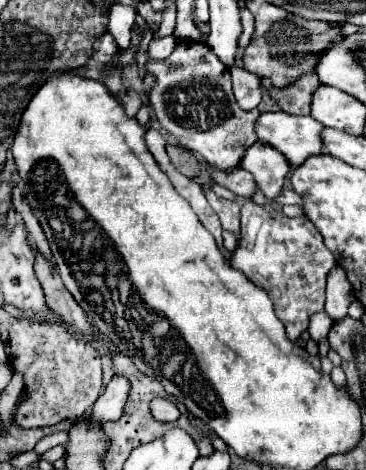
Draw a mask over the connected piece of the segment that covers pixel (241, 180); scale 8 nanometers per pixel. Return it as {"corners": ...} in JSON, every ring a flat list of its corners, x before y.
{"corners":[[207,166,207,168,209,168,213,182,221,184,223,188,231,190,237,196,251,198,257,192,257,184,255,184,253,176,249,172,245,172,243,168,235,168,233,172,215,172,215,168,211,168,211,166]]}

